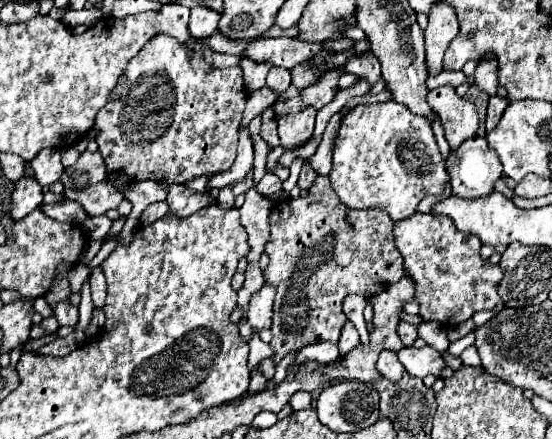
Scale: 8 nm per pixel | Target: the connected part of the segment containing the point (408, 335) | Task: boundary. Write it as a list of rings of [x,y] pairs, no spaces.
[[[400,322],[398,326],[398,334],[400,334],[400,340],[406,348],[410,348],[414,344],[414,340],[418,338],[418,328],[414,324],[408,324],[408,322]]]

